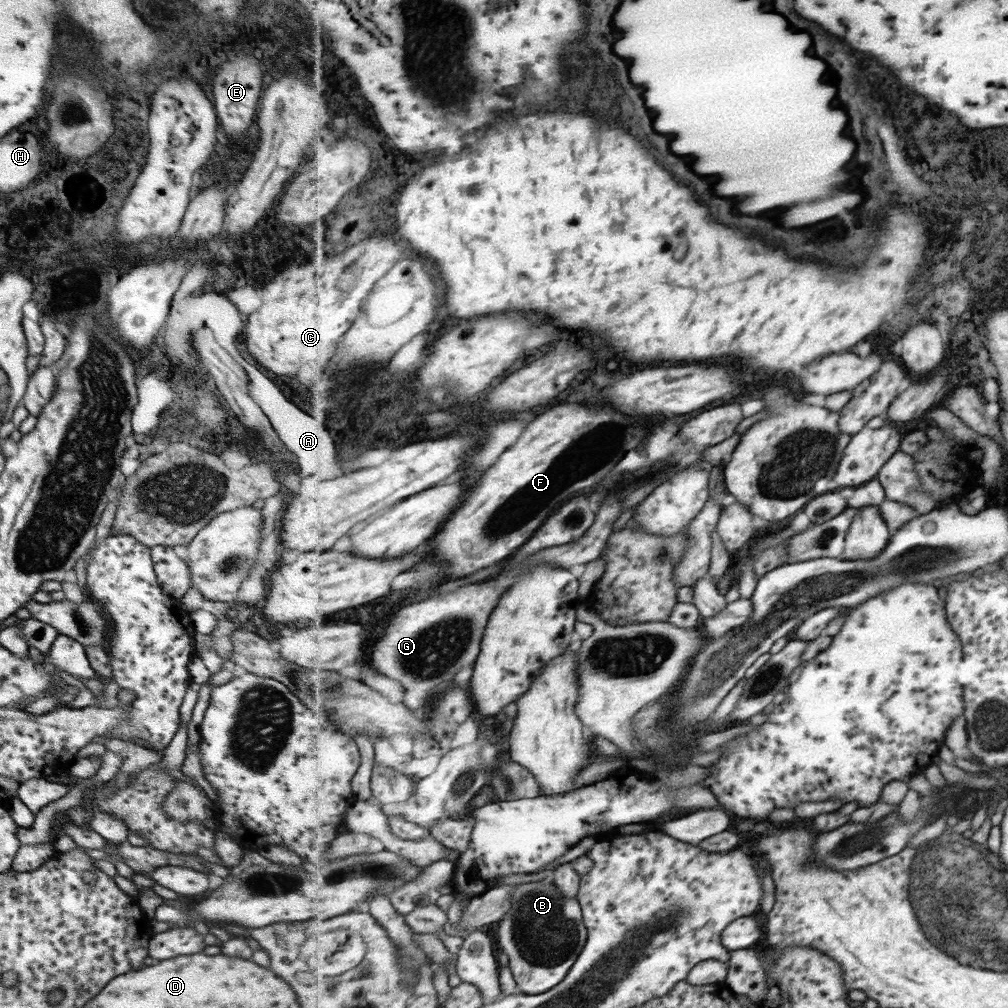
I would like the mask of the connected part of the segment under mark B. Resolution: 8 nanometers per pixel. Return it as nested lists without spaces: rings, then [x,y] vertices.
[[[550,879],[517,885],[512,890],[512,907],[496,929],[497,942],[507,955],[512,976],[521,992],[539,995],[552,991],[572,970],[588,942],[582,906],[575,897],[575,916],[567,918],[567,897]]]

